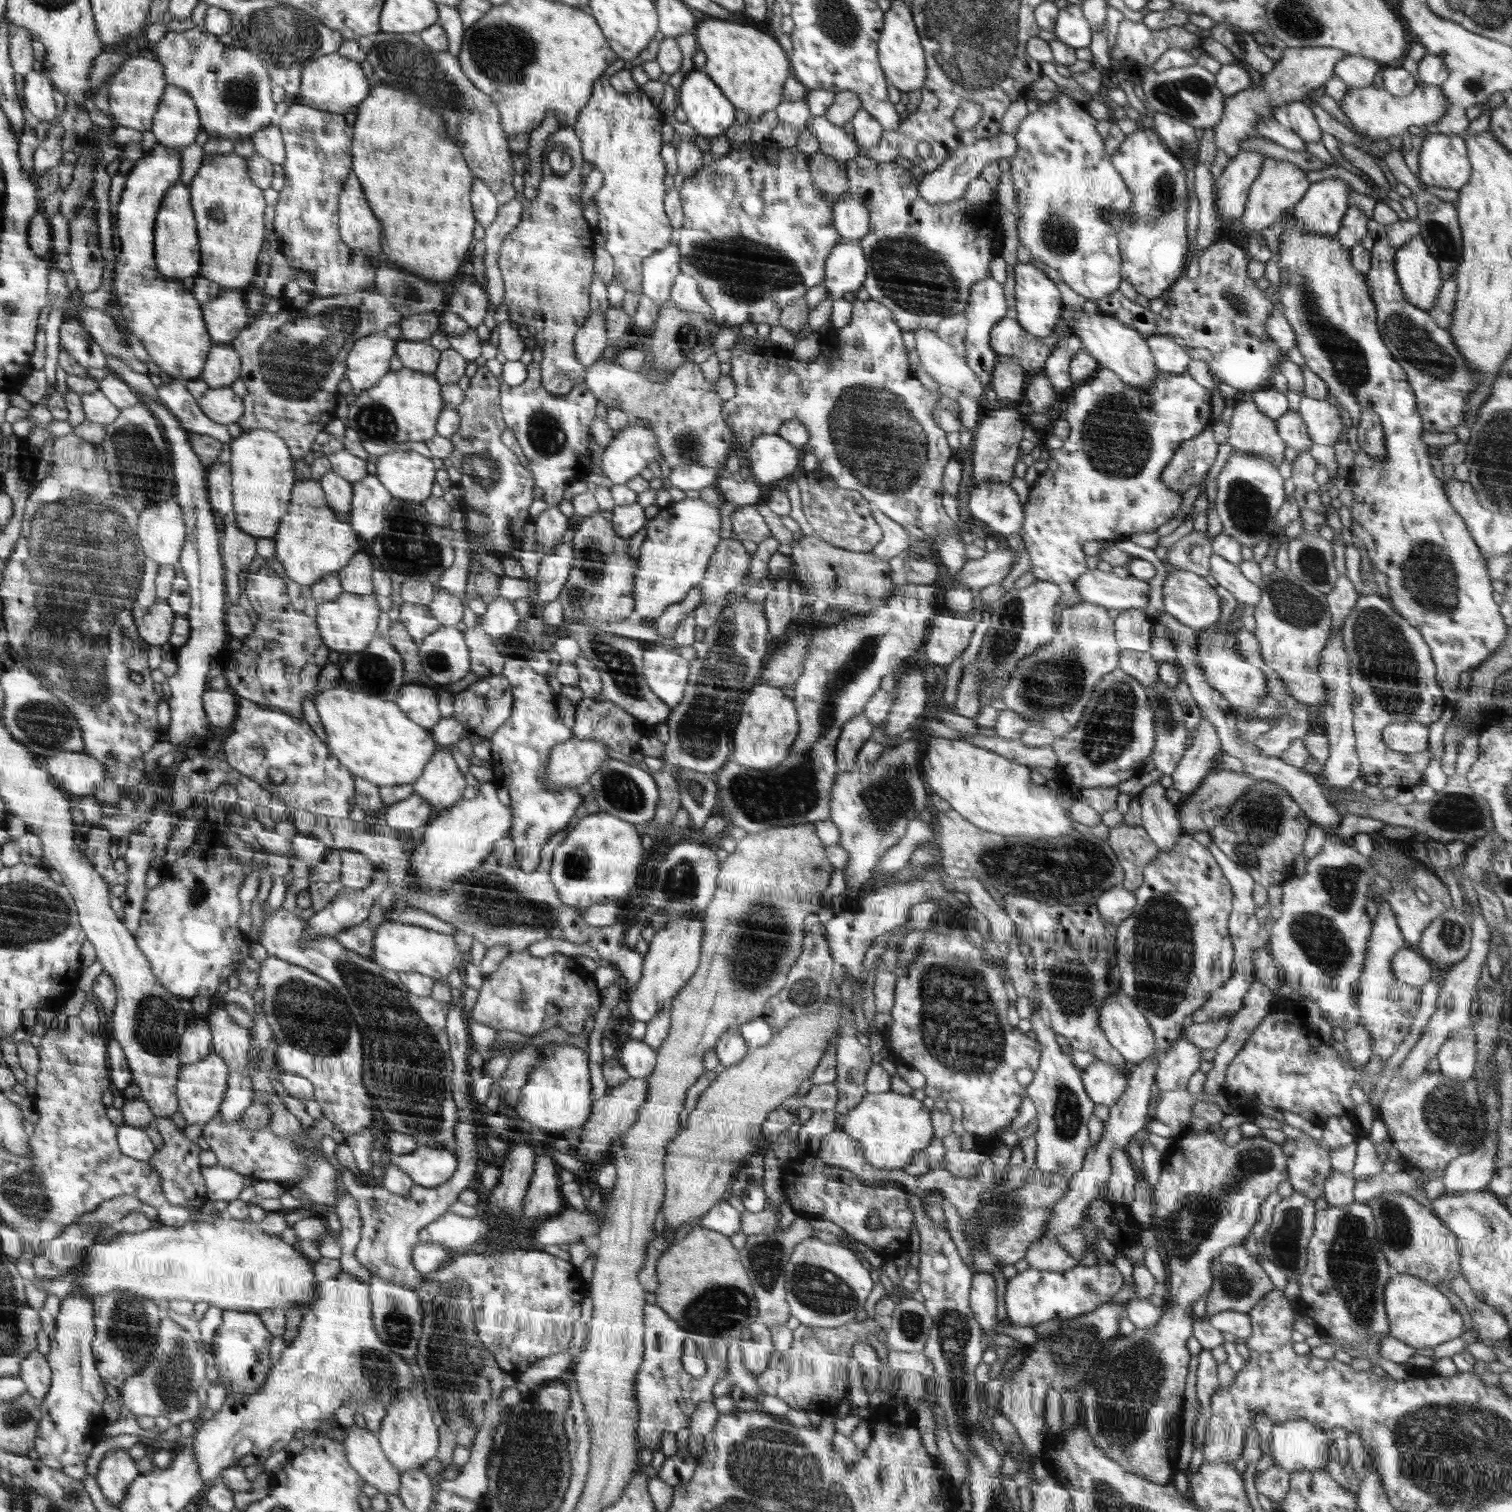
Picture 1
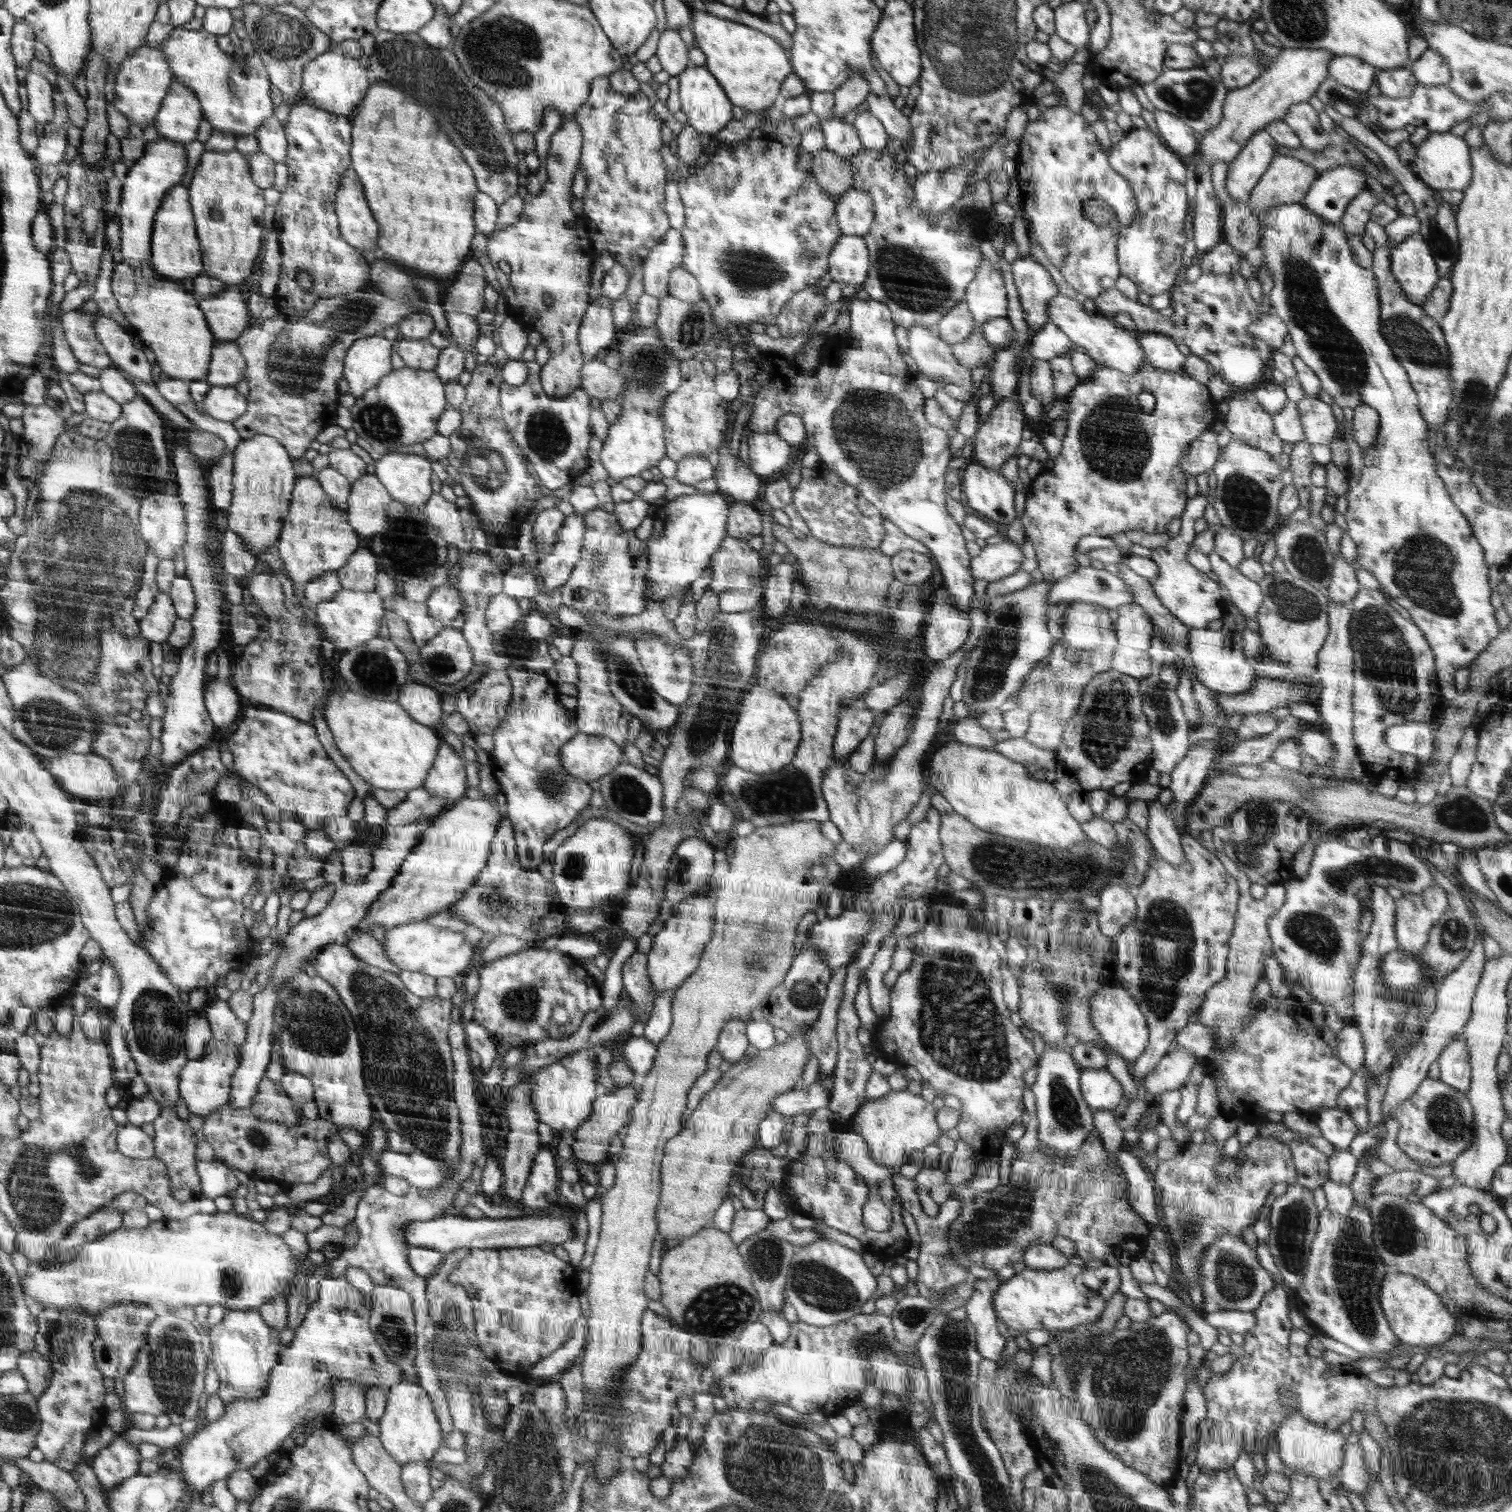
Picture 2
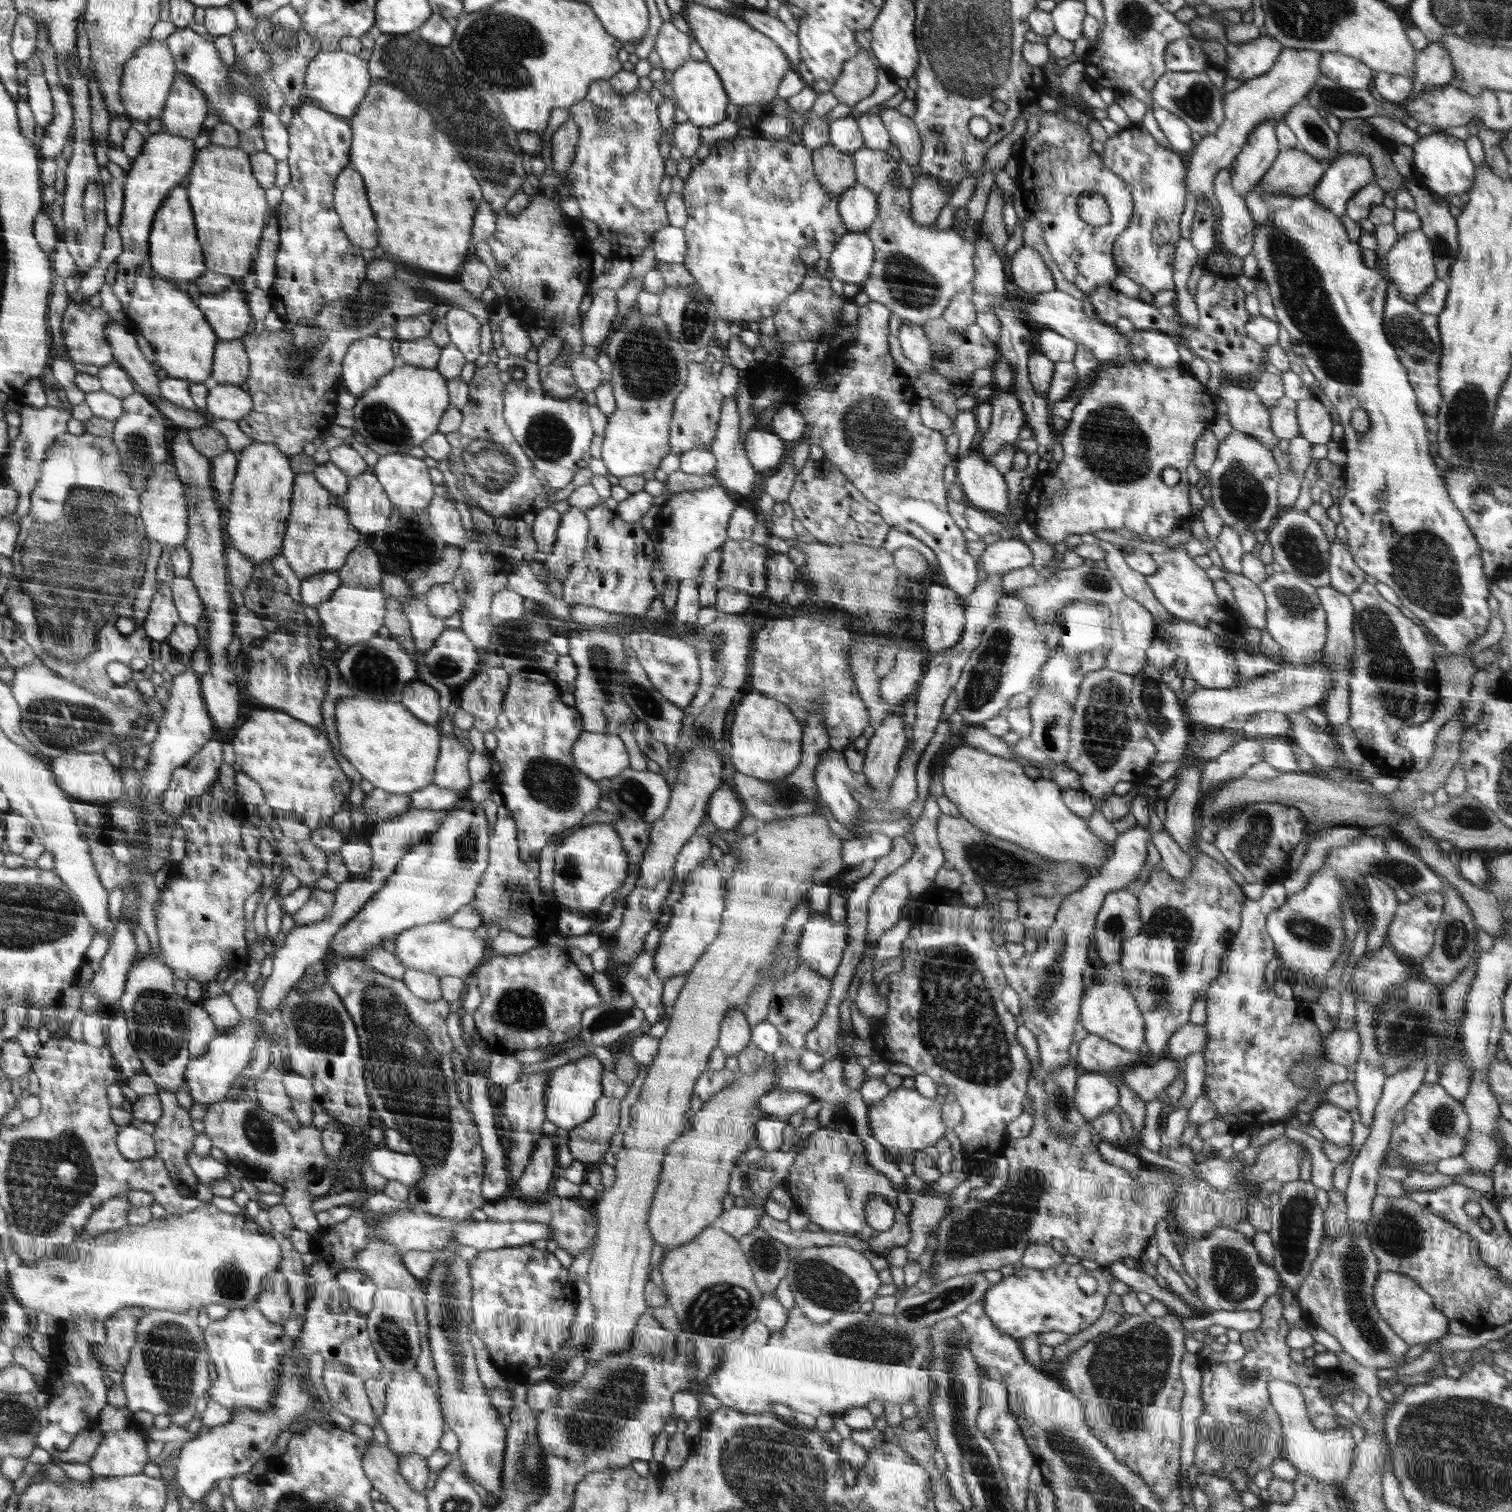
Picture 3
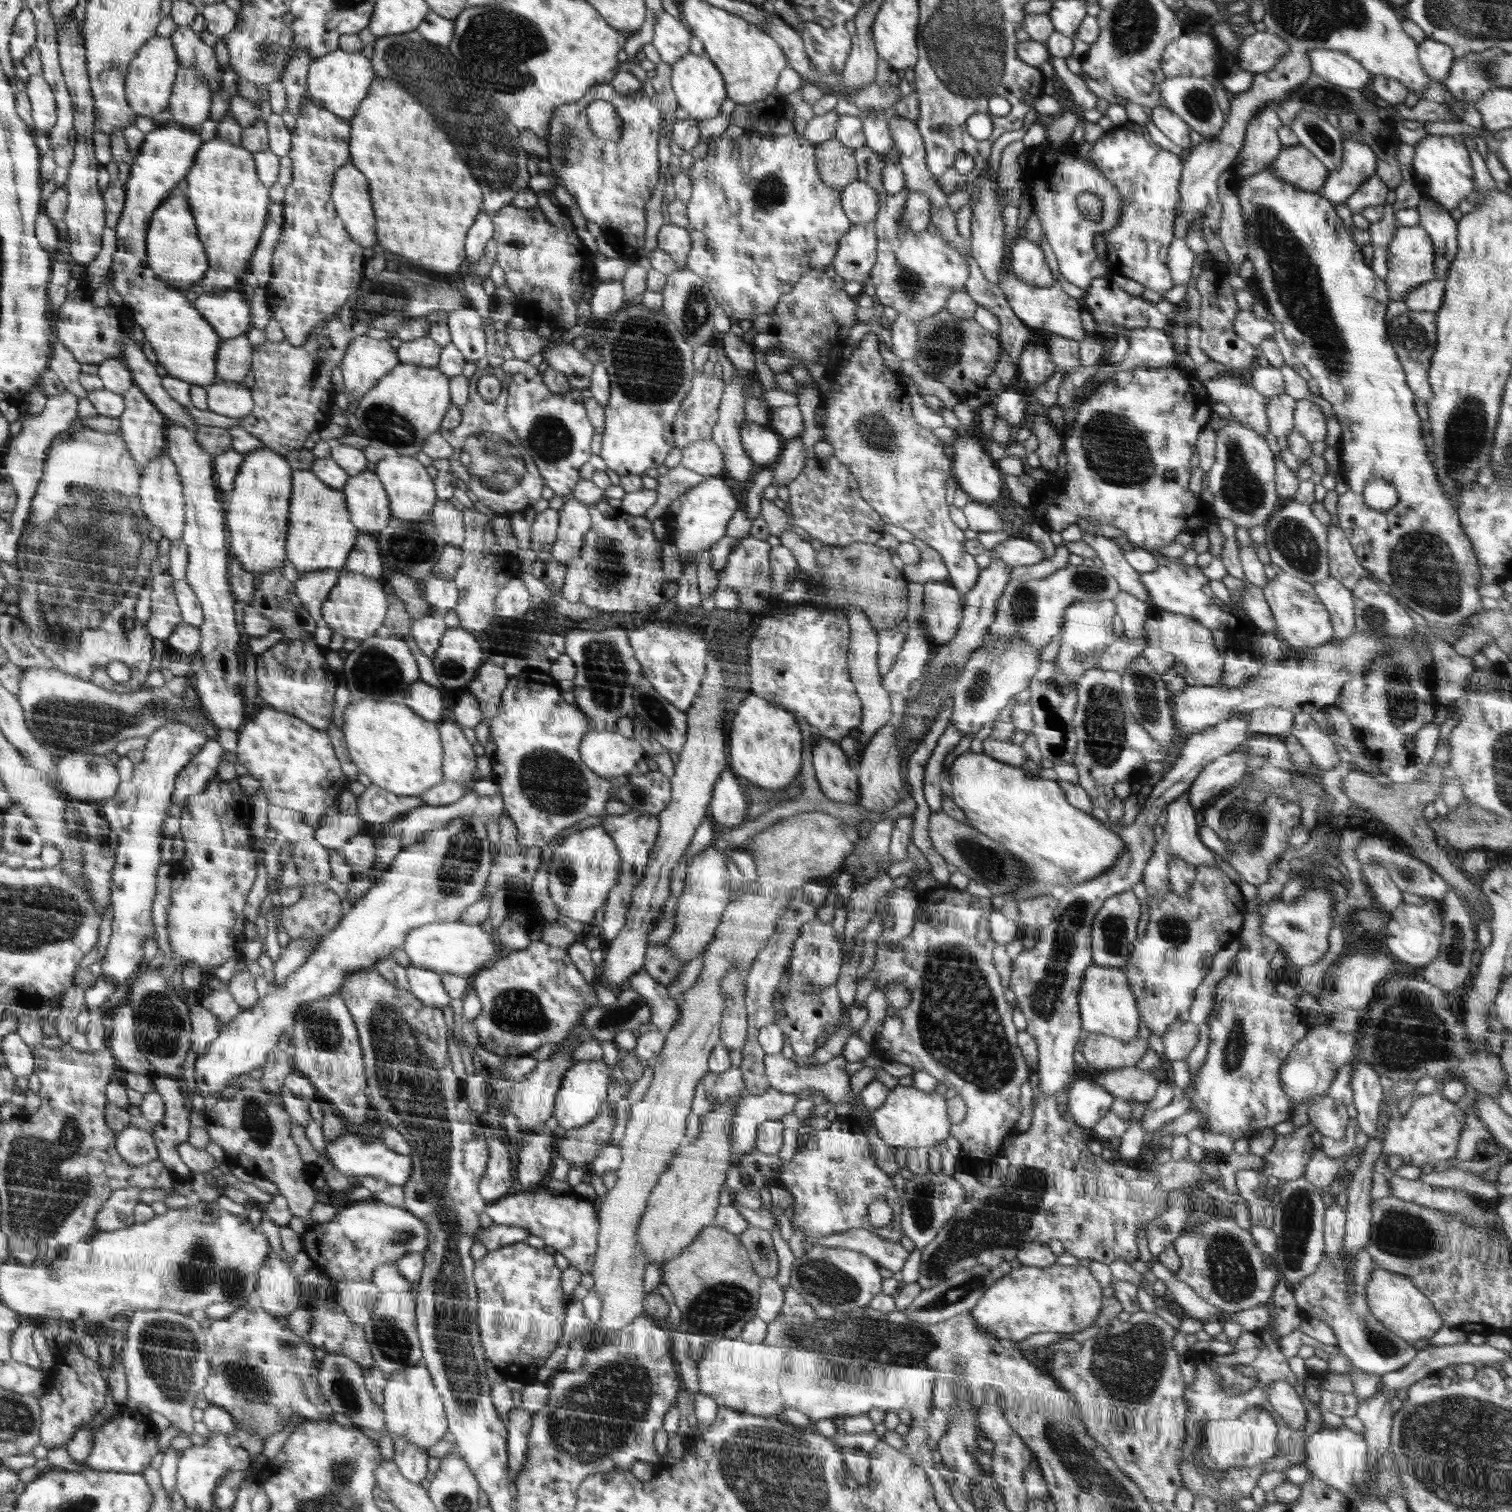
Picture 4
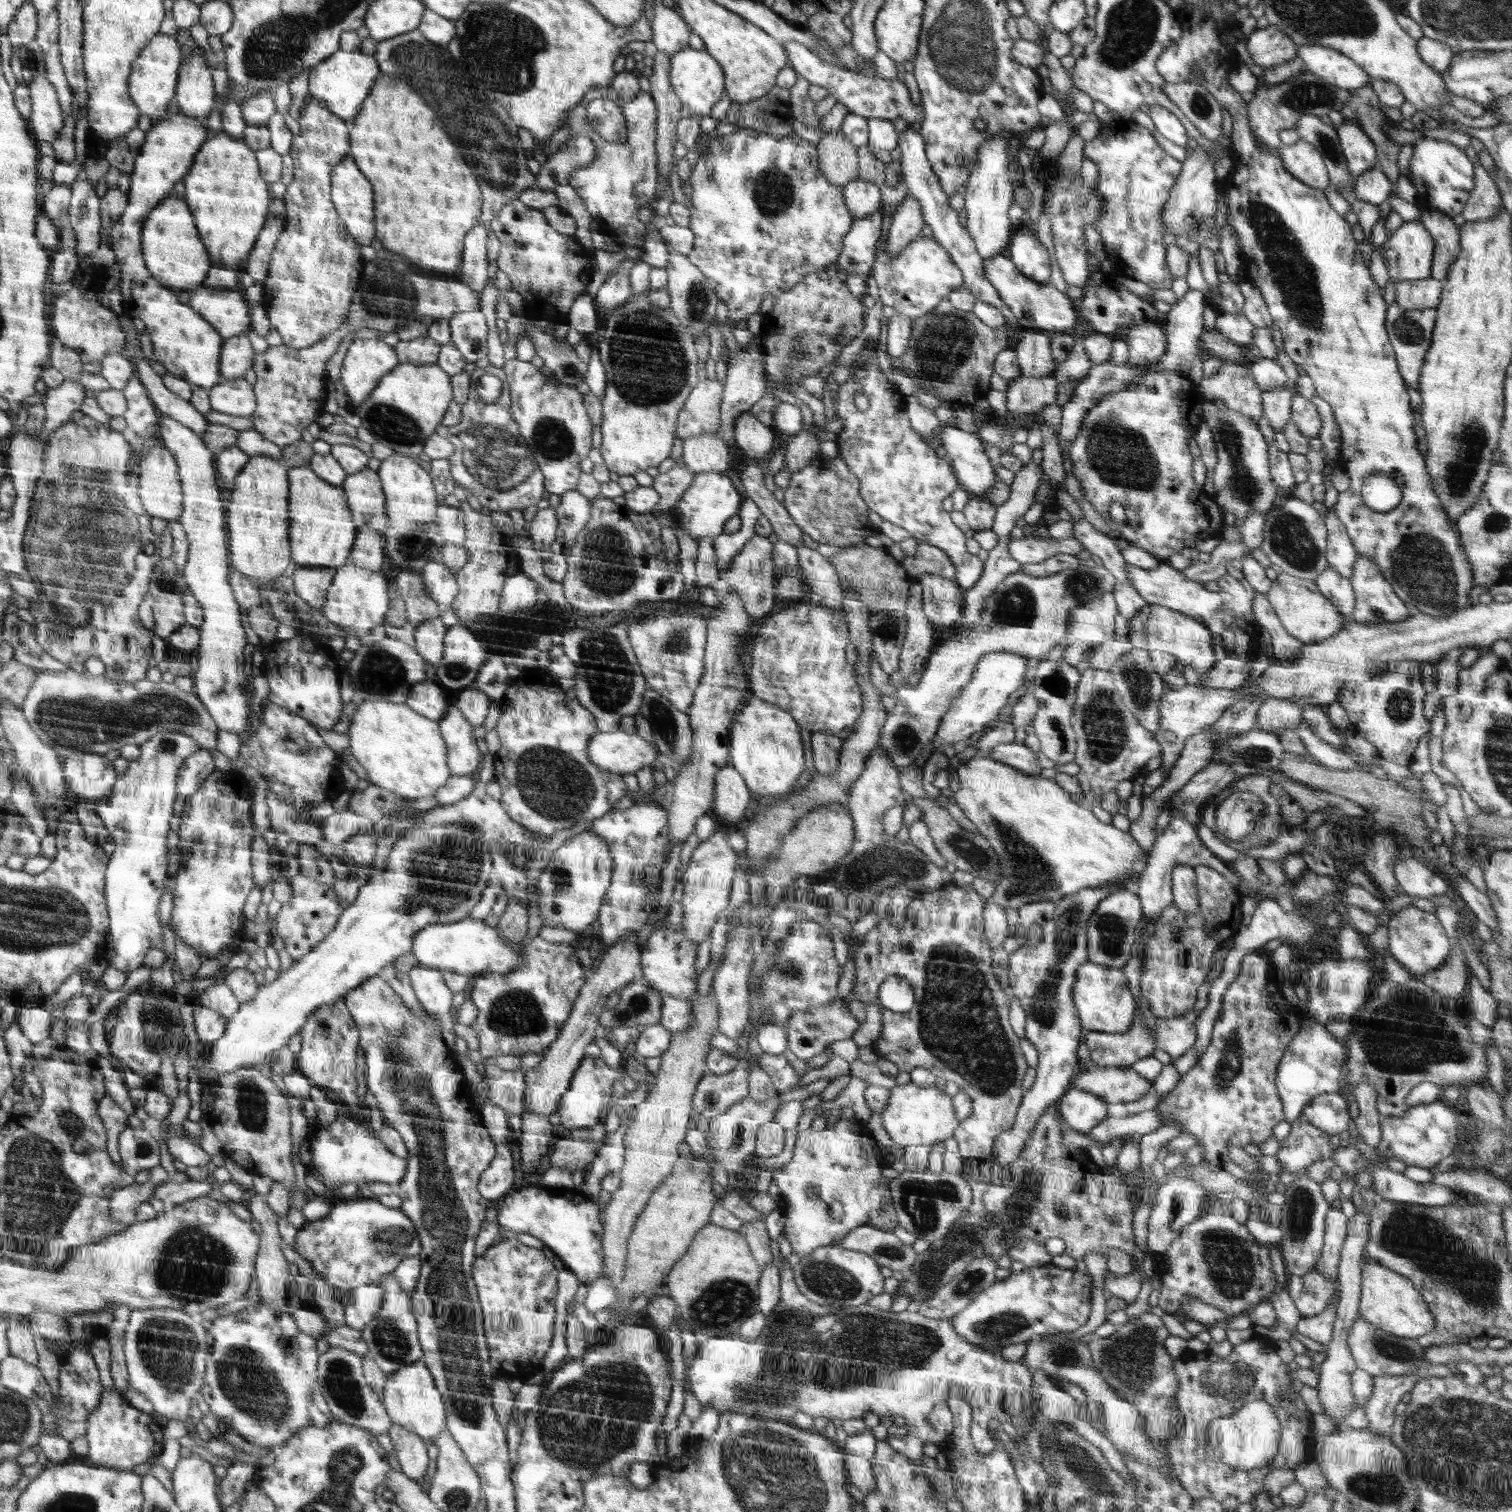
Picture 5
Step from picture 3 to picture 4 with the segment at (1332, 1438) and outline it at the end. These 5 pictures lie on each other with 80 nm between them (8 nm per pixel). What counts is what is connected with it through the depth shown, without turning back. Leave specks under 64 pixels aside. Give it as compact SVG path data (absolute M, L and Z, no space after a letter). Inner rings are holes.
M1286 1380L1274 1382L1268 1386L1268 1391L1269 1401L1273 1409L1280 1414L1286 1428L1292 1432L1302 1432L1308 1416L1301 1395ZM1345 1426L1331 1431L1322 1430L1314 1434L1307 1434L1305 1448L1301 1450L1301 1453L1305 1454L1305 1461L1301 1464L1308 1468L1314 1478L1319 1478L1328 1486L1339 1490L1344 1494L1344 1496L1346 1496L1346 1498L1349 1498L1353 1504L1355 1500L1363 1498L1363 1495L1366 1493L1366 1489L1370 1489L1370 1486L1366 1488L1365 1484L1365 1474L1367 1474L1368 1462L1367 1444L1363 1434L1353 1432Z

